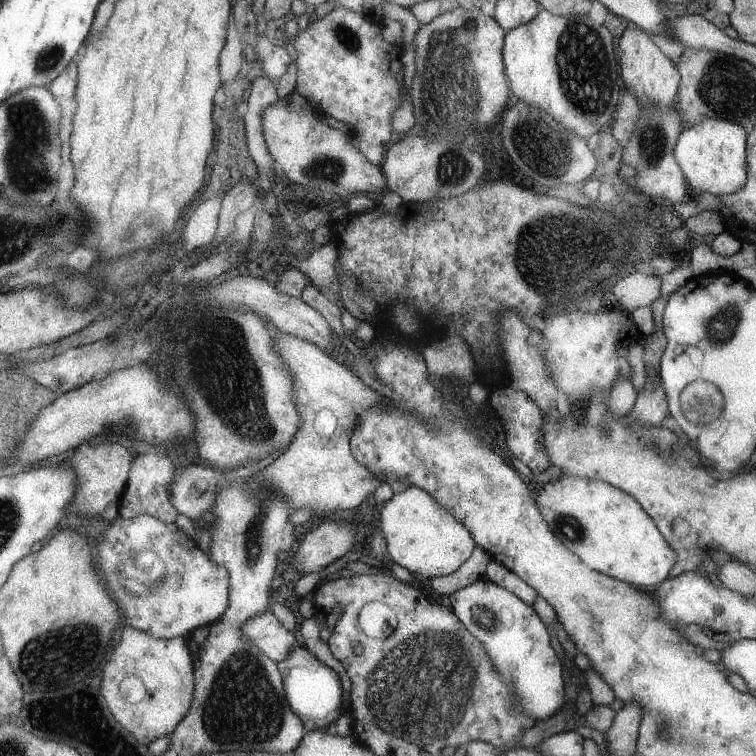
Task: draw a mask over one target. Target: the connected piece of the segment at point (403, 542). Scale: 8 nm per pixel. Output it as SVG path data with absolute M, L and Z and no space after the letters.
M416 486L406 487L382 504L379 528L393 563L419 578L434 579L451 574L469 558L475 548L474 538L467 528L455 520L455 516L447 512L447 508L443 508L430 493Z

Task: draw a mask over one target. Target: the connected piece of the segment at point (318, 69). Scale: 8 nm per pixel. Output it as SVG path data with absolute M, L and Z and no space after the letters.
M335 6L330 12L327 12L322 18L311 19L308 25L299 30L293 36L295 49L296 83L293 94L305 100L305 105L314 109L314 111L324 112L325 115L335 118L335 120L346 124L349 127L349 138L351 144L359 149L359 152L371 164L381 164L383 160L383 150L387 140L391 138L389 134L389 116L396 110L397 104L405 102L407 92L403 92L401 98L401 62L399 54L391 44L387 44L381 36L375 16L369 14L357 14L351 12L343 6Z

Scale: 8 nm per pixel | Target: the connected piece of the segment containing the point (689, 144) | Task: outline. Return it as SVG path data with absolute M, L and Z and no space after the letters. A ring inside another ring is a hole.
M706 118L697 126L684 128L675 142L674 157L687 184L698 194L707 192L718 197L739 192L745 186L745 130L736 122Z

